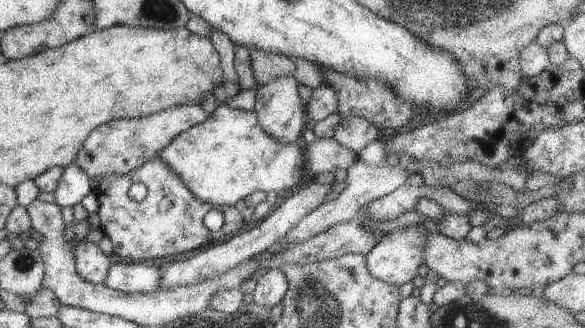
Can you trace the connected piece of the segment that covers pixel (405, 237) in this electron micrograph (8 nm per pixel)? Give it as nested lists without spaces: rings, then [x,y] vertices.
[[[411,225],[383,236],[365,255],[369,274],[383,282],[400,287],[419,275],[418,268],[424,263],[423,250],[427,244],[426,225]]]

